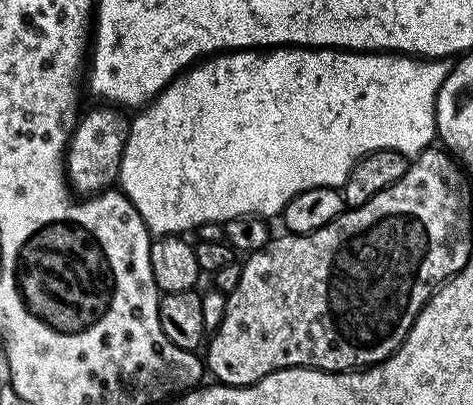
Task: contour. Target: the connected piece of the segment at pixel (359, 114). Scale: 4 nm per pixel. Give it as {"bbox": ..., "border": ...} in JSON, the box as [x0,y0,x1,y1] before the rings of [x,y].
{"bbox":[119,46,450,236],"border":[[[279,46],[270,49],[268,52],[262,53],[261,50],[234,50],[232,52],[222,52],[214,54],[192,66],[185,71],[184,74],[177,75],[172,82],[165,85],[164,90],[157,93],[157,97],[140,111],[141,114],[136,119],[135,117],[129,123],[129,135],[125,141],[125,151],[123,152],[123,160],[121,161],[121,176],[119,179],[119,189],[121,193],[127,195],[131,200],[131,204],[135,204],[135,208],[139,212],[139,216],[145,222],[150,235],[153,236],[181,236],[185,230],[193,230],[196,226],[201,226],[204,222],[218,222],[224,224],[230,222],[232,218],[239,216],[247,216],[248,214],[256,214],[258,218],[273,220],[273,217],[280,215],[284,211],[285,206],[299,192],[307,192],[307,188],[319,188],[320,186],[335,186],[342,187],[345,185],[347,176],[351,172],[351,168],[363,156],[367,156],[376,150],[394,150],[406,156],[416,156],[422,150],[432,147],[437,138],[437,93],[443,84],[443,80],[447,80],[450,63],[444,58],[418,58],[412,54],[394,54],[392,52],[358,52],[356,50],[331,50],[328,48],[314,48],[312,46]]]}

